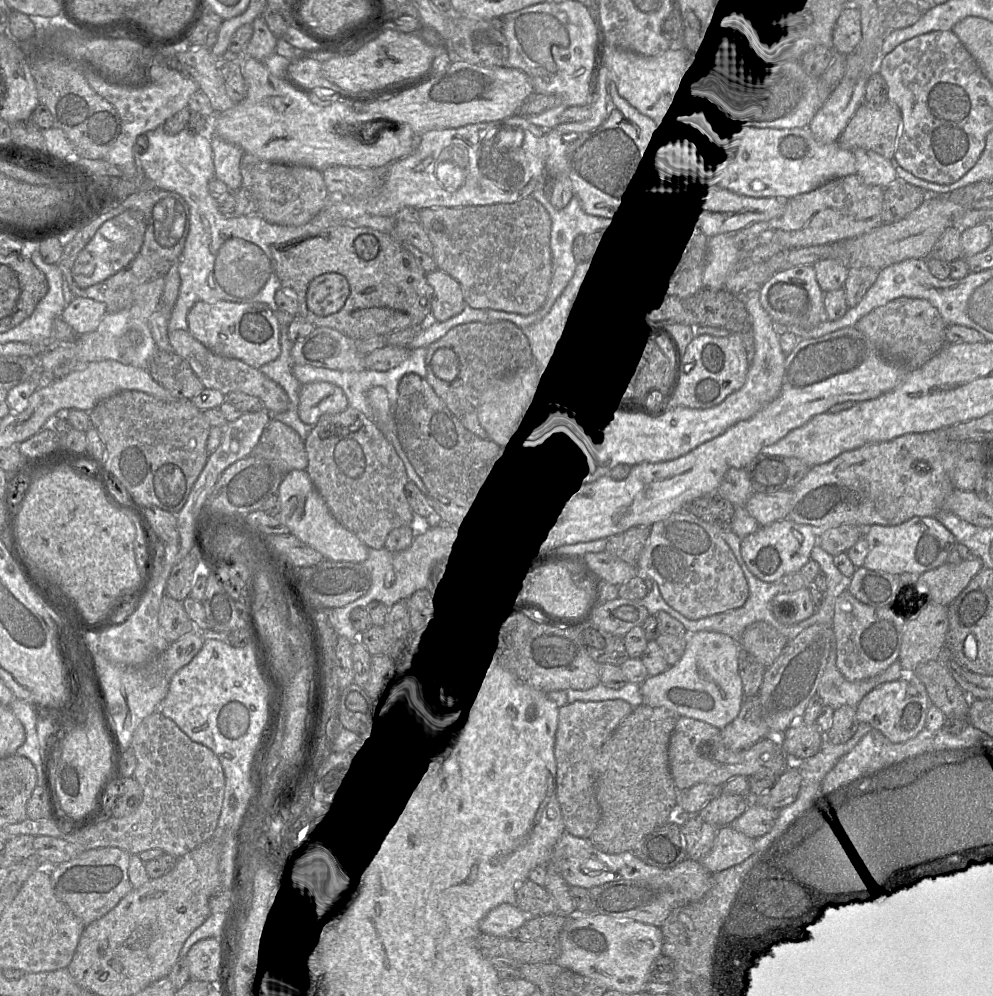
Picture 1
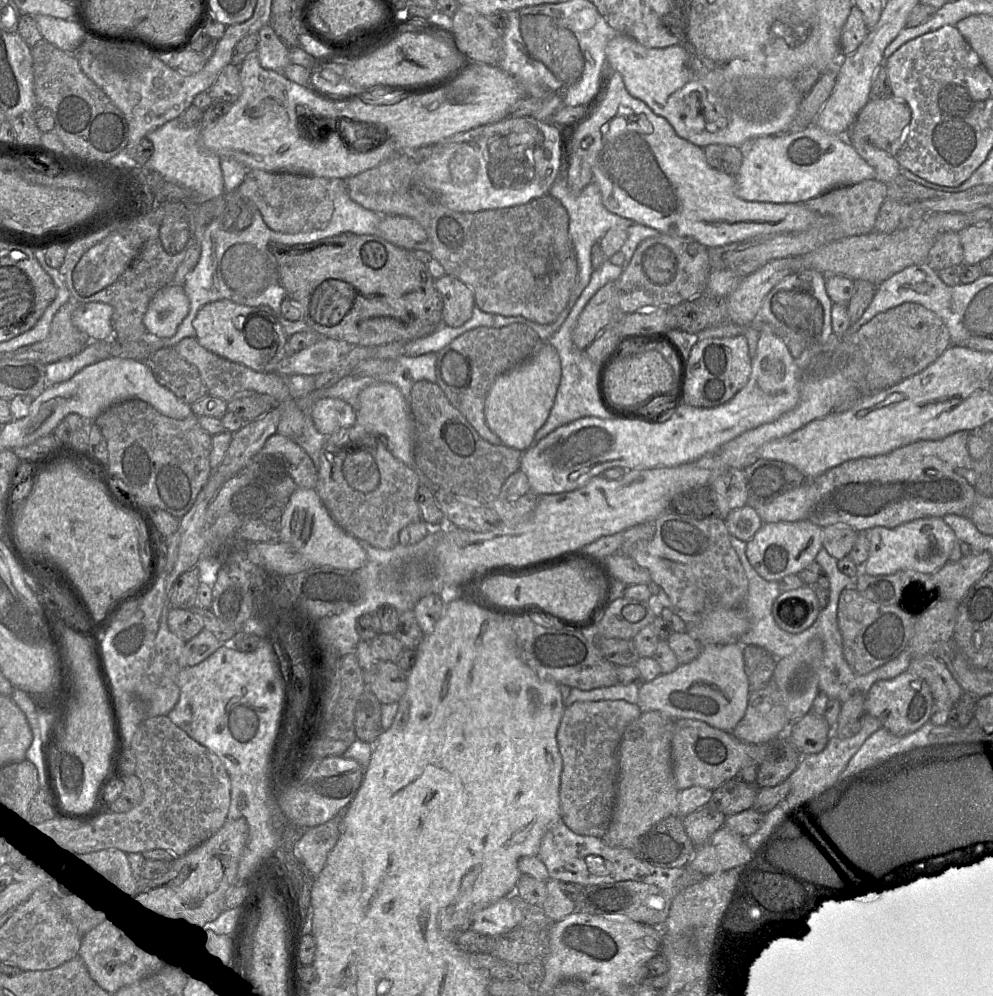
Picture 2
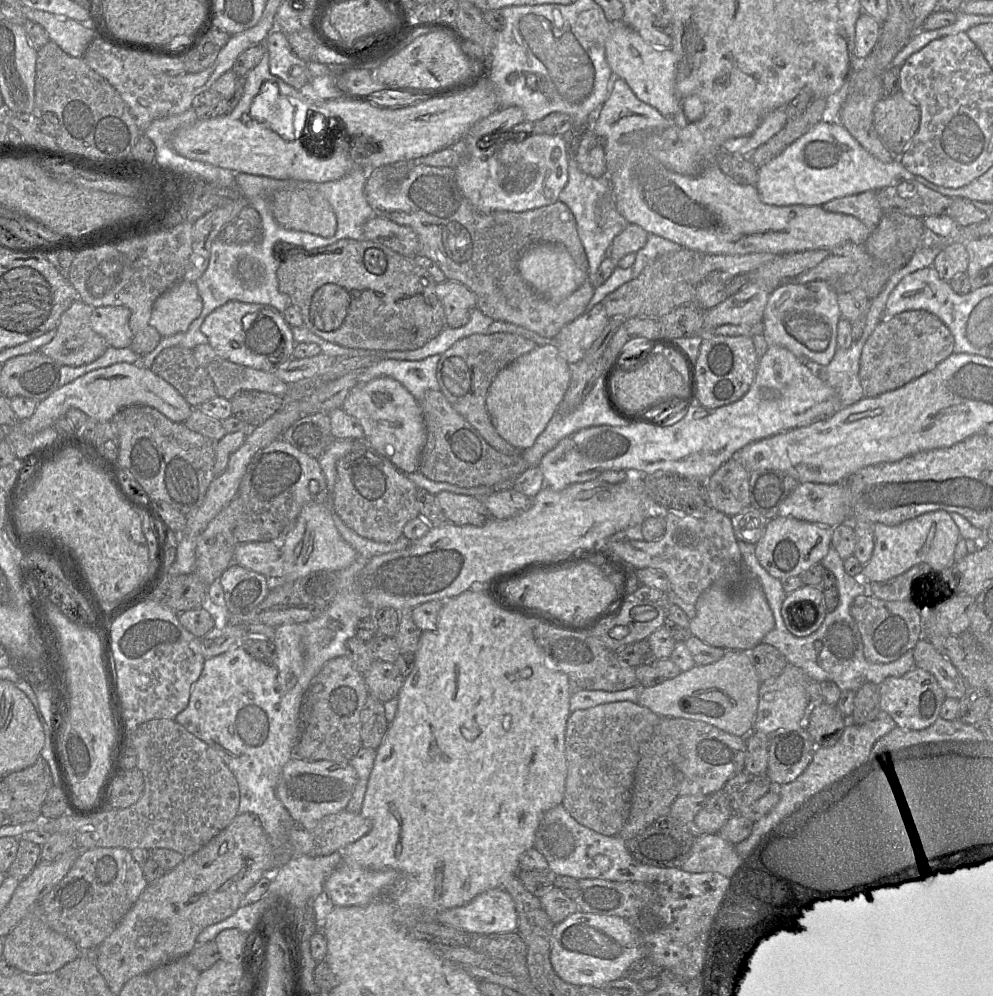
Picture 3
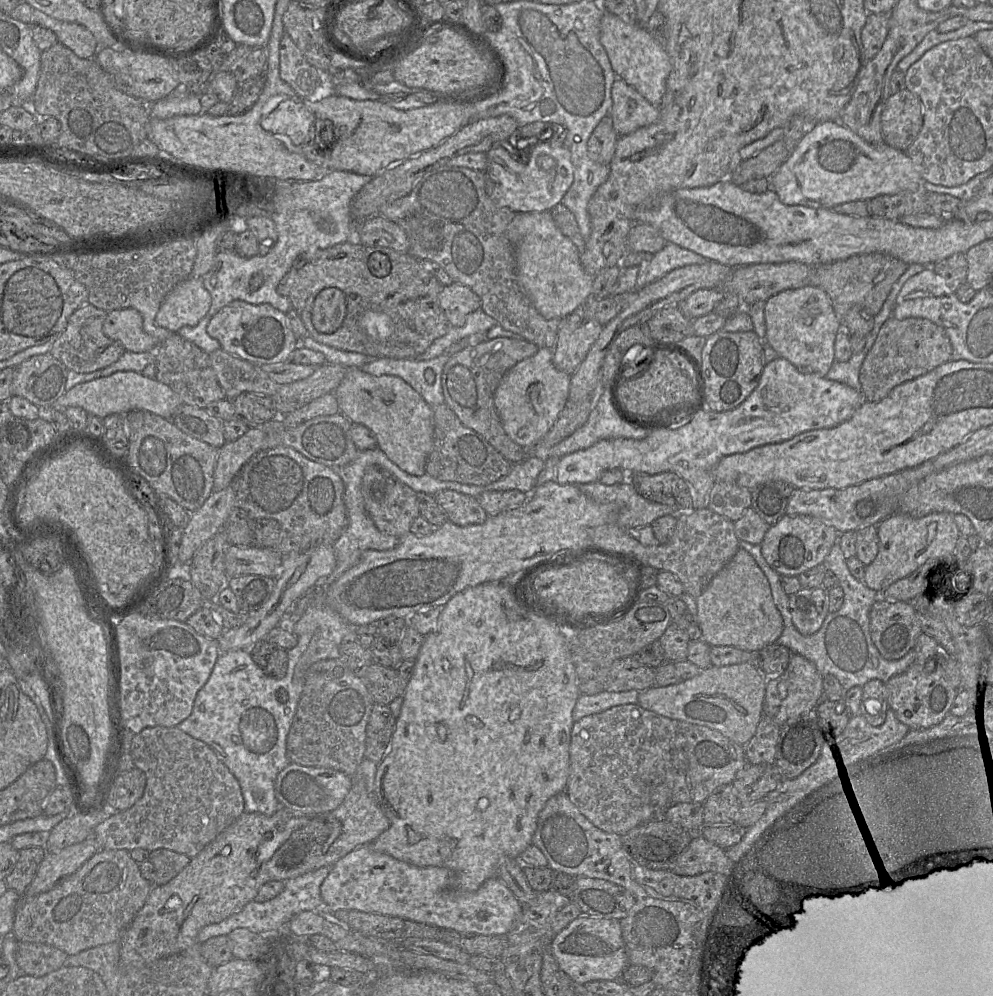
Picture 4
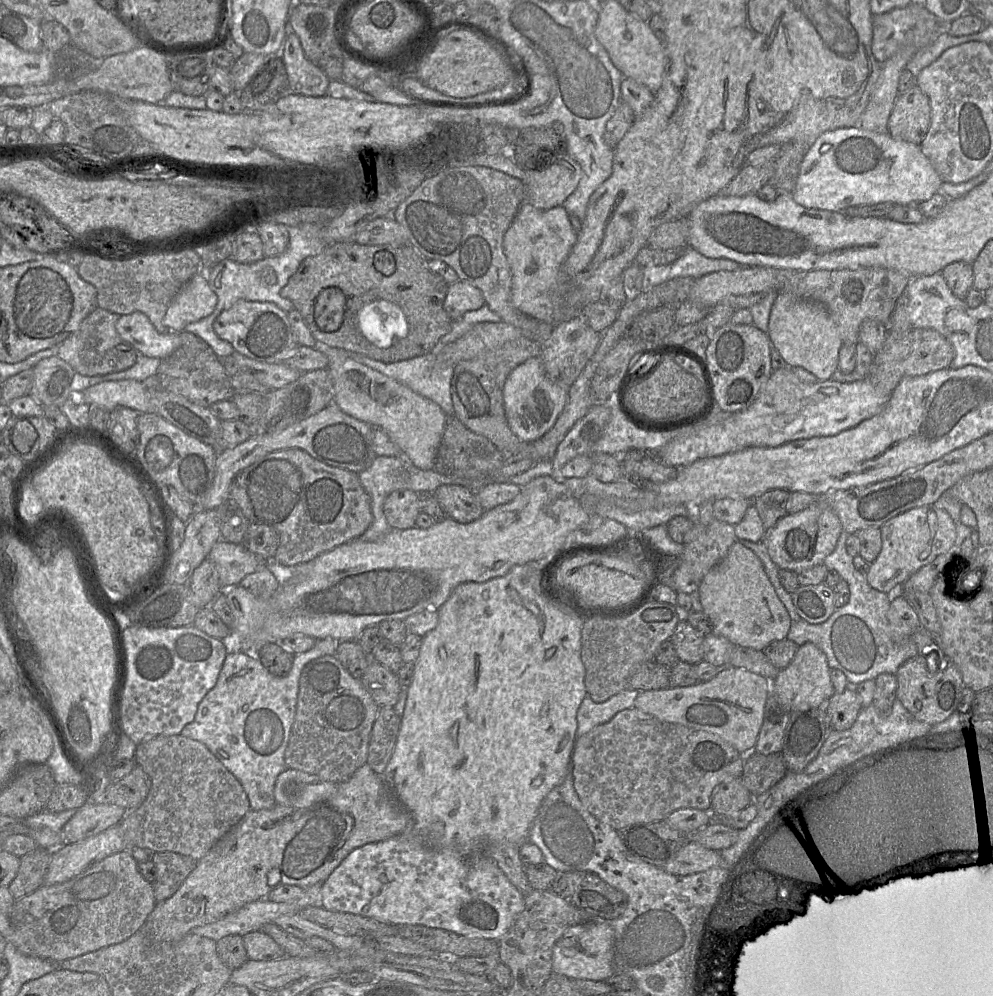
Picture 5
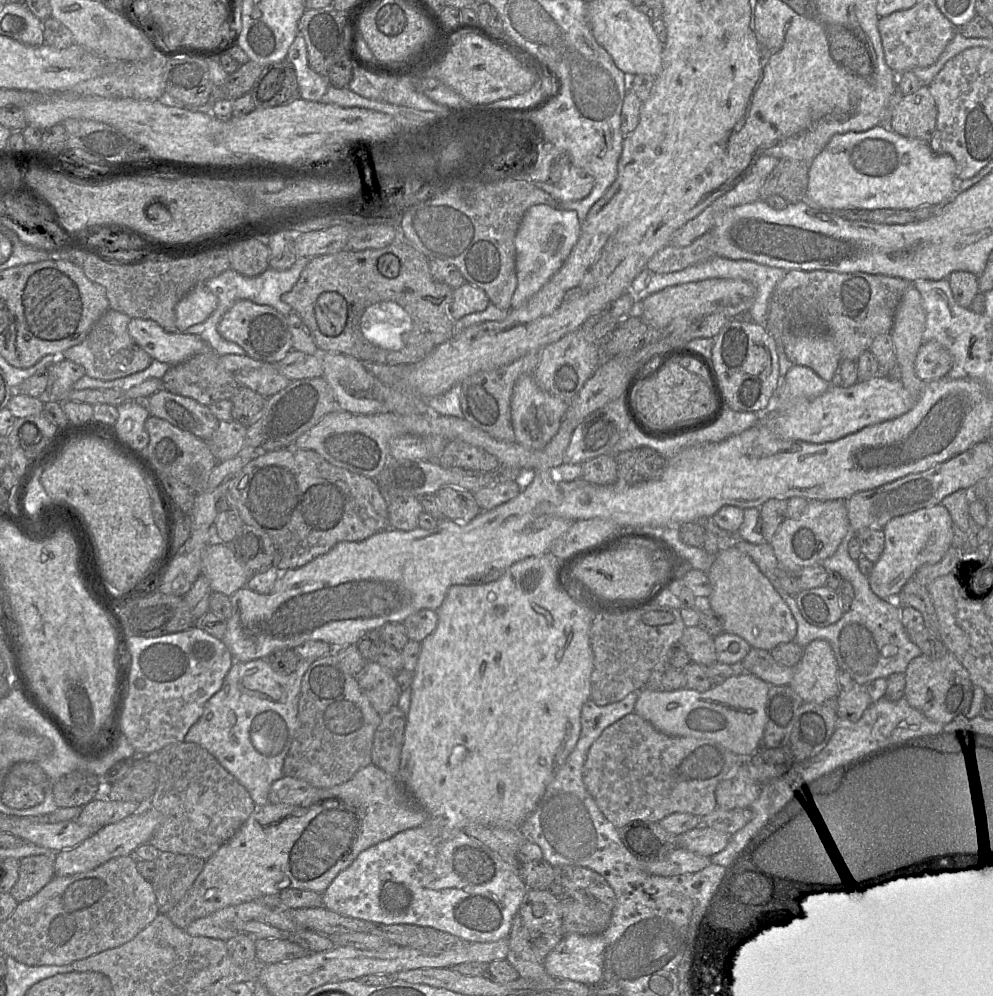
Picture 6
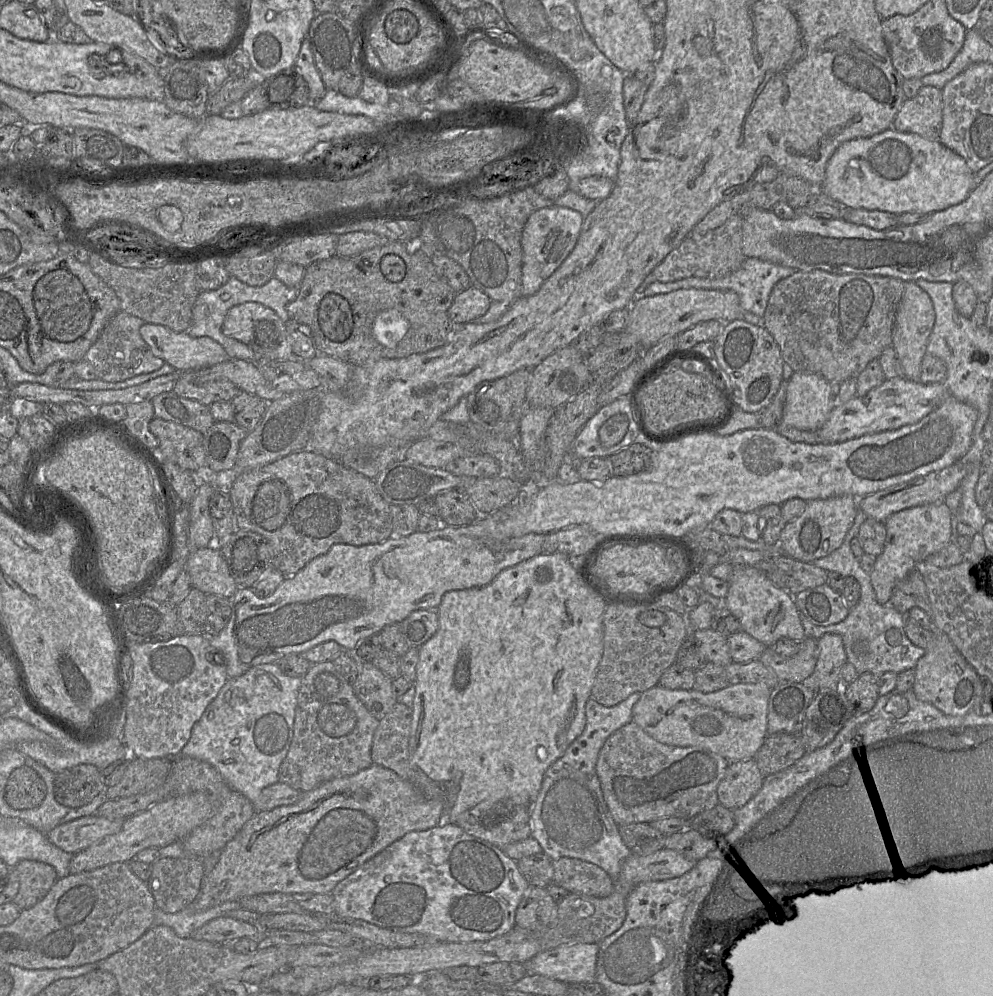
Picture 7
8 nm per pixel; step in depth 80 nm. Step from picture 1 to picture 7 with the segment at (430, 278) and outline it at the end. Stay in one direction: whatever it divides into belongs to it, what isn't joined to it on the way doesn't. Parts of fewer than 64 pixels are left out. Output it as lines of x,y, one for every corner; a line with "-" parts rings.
473,286
457,293
448,311
451,324
472,323
488,311
491,302
491,299
484,292

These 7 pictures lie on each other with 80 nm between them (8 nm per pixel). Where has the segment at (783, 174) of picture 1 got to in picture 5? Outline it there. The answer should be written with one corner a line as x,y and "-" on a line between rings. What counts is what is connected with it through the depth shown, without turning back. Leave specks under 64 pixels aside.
851,127
824,132
806,148
795,189
790,195
805,208
840,212
850,207
878,203
917,205
939,192
942,183
920,145
895,139
887,132
876,133

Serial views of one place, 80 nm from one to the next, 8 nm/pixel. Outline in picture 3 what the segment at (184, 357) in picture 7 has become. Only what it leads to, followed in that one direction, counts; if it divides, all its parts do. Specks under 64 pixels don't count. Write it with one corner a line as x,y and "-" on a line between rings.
124,306
95,307
90,324
109,347
129,348
132,343
130,316
130,310

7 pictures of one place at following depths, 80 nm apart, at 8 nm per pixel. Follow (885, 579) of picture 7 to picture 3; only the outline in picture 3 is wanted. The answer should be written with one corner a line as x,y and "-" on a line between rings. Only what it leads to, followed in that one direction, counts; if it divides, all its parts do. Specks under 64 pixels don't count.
944,510
928,512
895,526
875,523
874,549
871,559
863,567
861,579
865,582
886,581
920,563
928,564
932,574
941,572
955,563
954,551
959,539
959,528
950,513

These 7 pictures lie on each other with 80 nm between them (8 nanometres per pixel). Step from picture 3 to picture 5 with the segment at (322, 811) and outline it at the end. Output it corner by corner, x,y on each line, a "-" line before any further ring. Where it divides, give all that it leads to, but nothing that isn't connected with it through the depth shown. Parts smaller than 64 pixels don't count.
286,768
277,776
274,798
276,804
297,809
310,808
326,802
335,794
338,785
304,771

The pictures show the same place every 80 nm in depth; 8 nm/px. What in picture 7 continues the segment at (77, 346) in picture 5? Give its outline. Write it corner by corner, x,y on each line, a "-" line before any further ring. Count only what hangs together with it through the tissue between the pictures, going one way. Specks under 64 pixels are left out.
119,311
108,321
97,340
89,348
83,358
94,367
98,379
104,380
106,382
120,382
140,374
153,372
163,366
165,361
159,357
156,357
152,353
150,347
140,335
139,330
144,323
145,322
142,319
124,311

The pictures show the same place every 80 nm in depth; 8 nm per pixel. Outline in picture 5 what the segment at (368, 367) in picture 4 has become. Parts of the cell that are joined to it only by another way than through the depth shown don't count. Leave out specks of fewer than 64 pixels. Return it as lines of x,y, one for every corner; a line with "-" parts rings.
435,350
418,357
394,363
384,363
364,356
353,357
363,365
401,382
414,392
435,402
445,414
454,415
451,397
453,367
448,366
444,361
442,362
442,360
439,360

